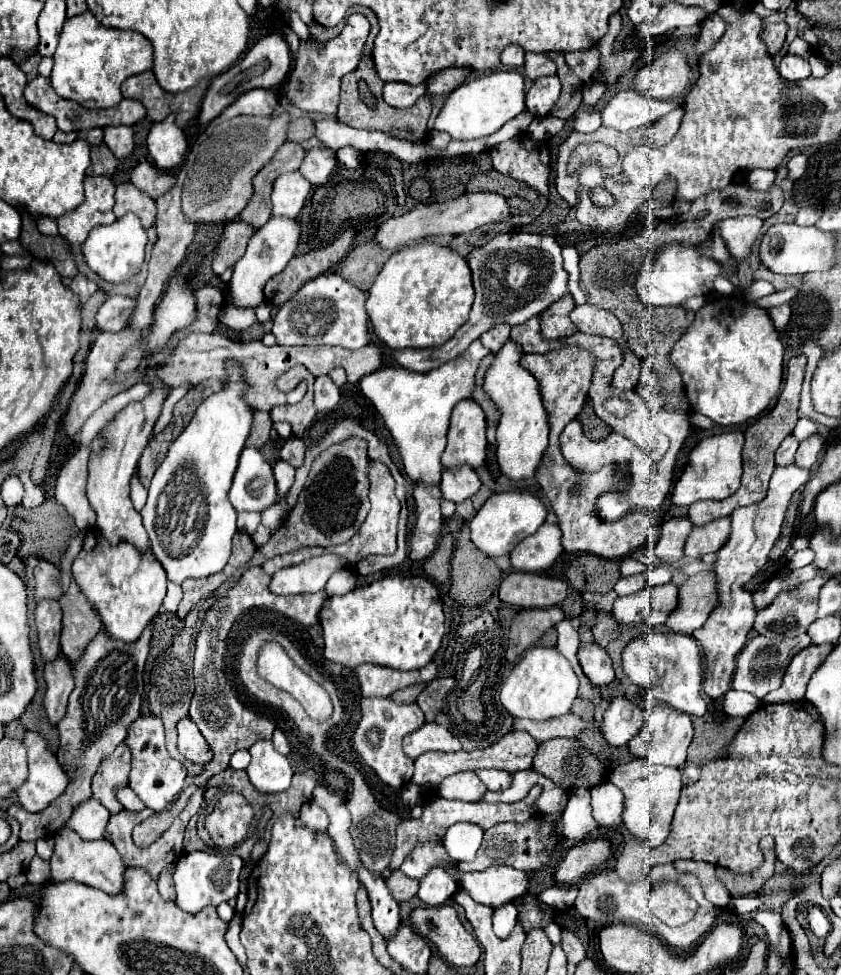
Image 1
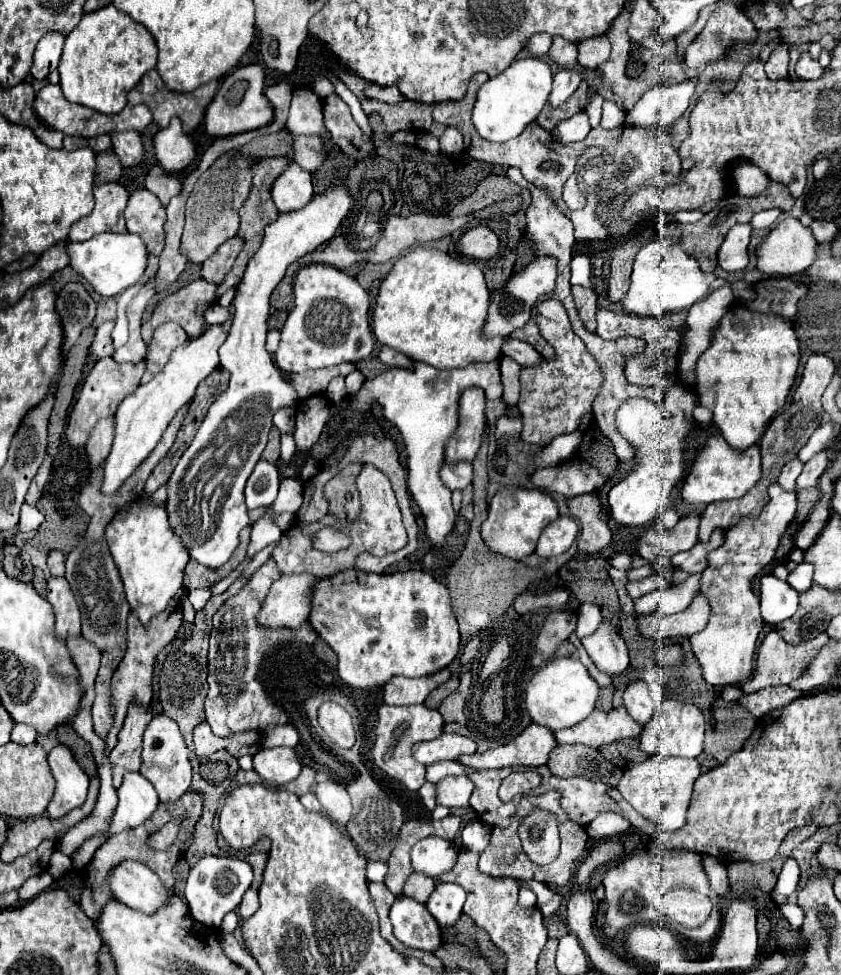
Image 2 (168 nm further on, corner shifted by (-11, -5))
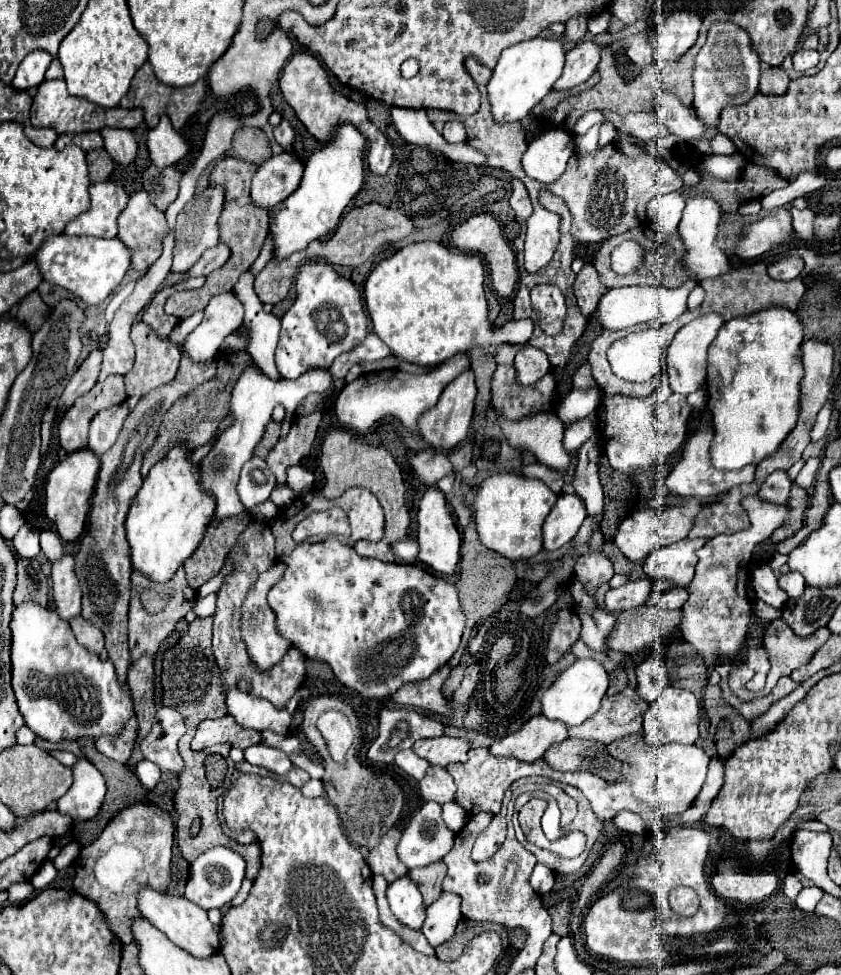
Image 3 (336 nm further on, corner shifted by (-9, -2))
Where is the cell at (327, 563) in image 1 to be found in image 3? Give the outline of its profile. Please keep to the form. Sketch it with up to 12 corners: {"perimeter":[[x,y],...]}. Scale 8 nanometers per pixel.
{"perimeter":[[283,563],[261,573],[241,605],[251,663],[269,671],[287,653],[267,593]]}

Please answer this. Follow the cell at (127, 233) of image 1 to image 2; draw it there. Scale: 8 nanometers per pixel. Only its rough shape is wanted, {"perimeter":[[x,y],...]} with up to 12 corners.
{"perimeter":[[139,234],[69,244],[69,264],[101,296],[145,274]]}

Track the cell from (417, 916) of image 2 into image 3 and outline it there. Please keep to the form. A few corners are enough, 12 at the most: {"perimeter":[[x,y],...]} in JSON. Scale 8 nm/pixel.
{"perimeter":[[409,875],[387,889],[393,915],[421,929],[425,905]]}

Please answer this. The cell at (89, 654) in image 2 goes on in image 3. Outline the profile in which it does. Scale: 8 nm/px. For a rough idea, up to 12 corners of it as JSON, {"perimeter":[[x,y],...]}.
{"perimeter":[[81,615],[69,619],[77,641],[89,651],[103,649],[103,633]]}

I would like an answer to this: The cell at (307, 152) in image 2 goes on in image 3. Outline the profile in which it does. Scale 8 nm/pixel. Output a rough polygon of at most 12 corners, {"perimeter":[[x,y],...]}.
{"perimeter":[[287,119],[273,129],[275,141],[283,147],[293,145],[295,133]]}

